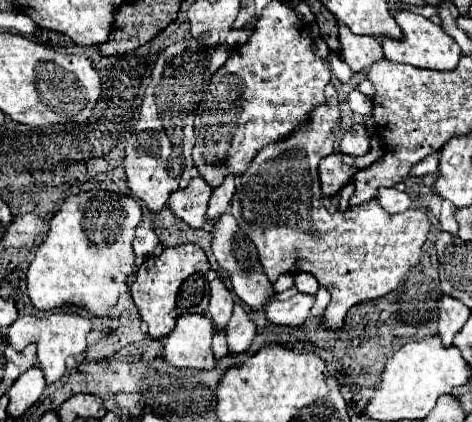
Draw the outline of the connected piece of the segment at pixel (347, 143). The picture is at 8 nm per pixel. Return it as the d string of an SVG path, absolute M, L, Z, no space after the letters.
M352 124L340 140L340 152L342 154L364 154L368 150L370 150L370 138L366 134L364 124Z

